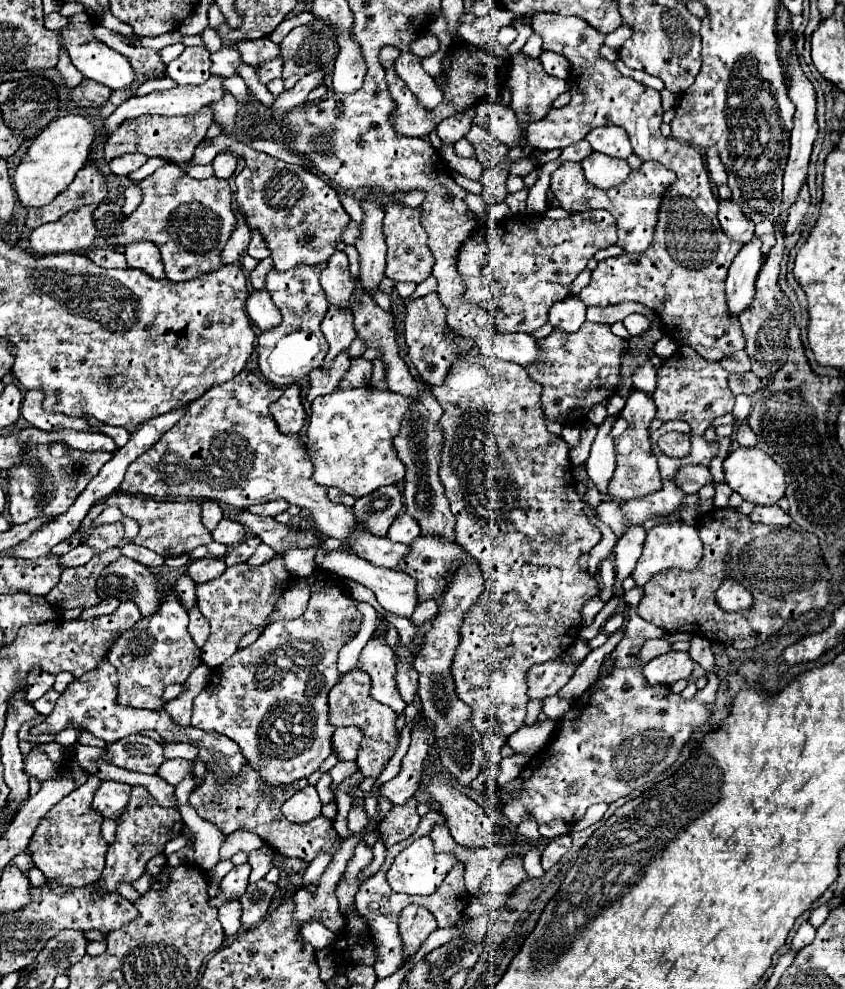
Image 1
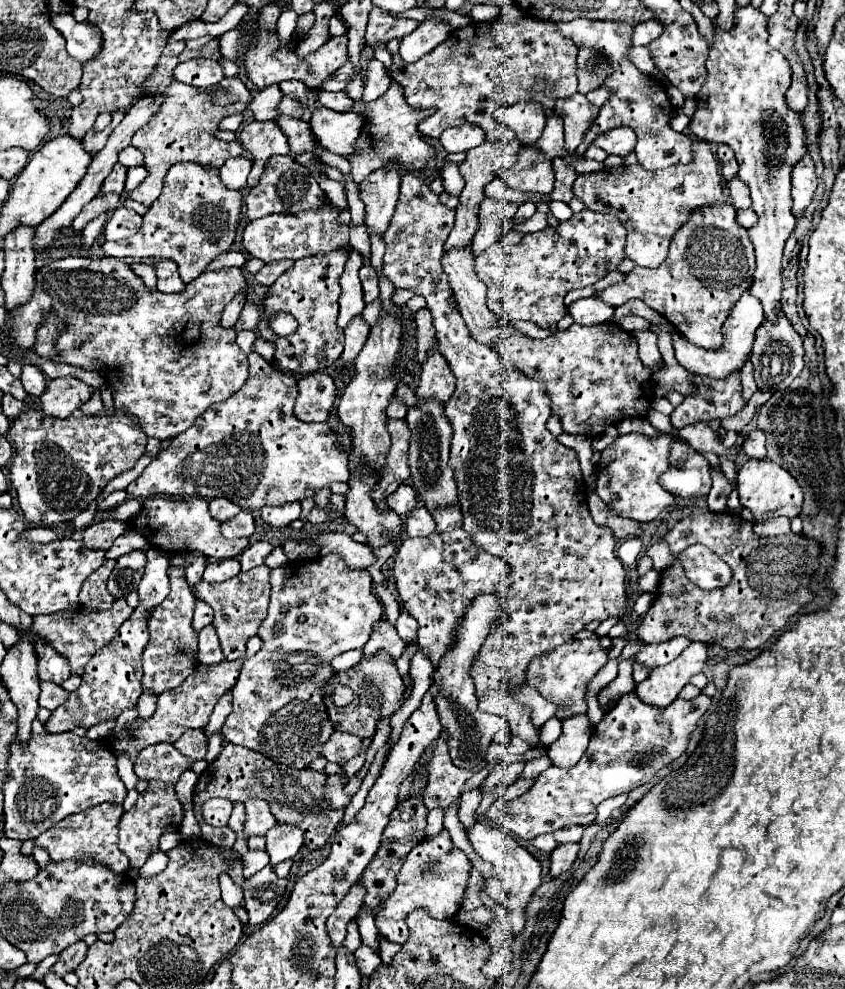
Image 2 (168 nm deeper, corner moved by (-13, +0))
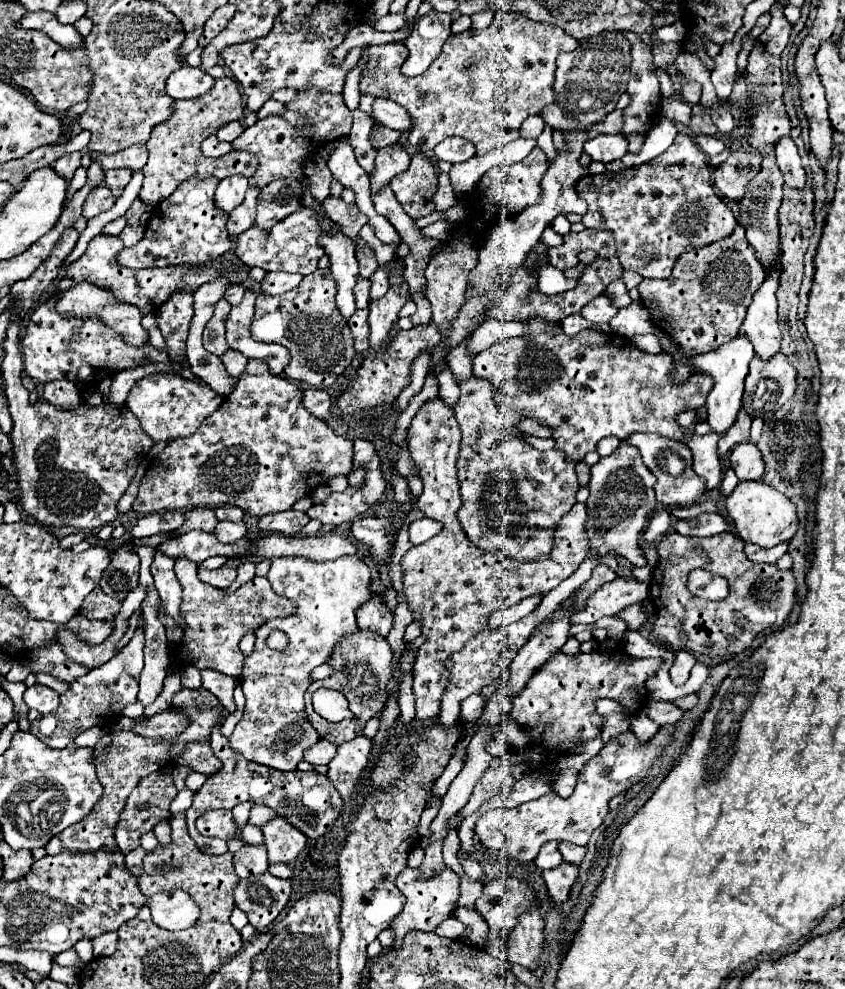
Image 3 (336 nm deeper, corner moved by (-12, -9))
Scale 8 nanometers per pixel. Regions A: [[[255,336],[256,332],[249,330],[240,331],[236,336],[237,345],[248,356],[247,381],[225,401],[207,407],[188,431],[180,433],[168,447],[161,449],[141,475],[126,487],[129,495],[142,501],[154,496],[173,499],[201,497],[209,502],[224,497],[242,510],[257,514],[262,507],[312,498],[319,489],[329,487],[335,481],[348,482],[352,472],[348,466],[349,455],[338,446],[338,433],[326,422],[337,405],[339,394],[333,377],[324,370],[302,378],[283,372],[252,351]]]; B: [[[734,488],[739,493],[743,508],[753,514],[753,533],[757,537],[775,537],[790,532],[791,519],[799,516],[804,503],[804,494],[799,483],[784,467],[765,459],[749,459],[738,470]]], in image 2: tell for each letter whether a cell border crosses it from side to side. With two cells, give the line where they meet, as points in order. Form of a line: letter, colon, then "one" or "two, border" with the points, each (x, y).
A: two, border (298, 378), (293, 413), (303, 421), (325, 422)
B: two, border (790, 520), (786, 516), (782, 516), (755, 522)

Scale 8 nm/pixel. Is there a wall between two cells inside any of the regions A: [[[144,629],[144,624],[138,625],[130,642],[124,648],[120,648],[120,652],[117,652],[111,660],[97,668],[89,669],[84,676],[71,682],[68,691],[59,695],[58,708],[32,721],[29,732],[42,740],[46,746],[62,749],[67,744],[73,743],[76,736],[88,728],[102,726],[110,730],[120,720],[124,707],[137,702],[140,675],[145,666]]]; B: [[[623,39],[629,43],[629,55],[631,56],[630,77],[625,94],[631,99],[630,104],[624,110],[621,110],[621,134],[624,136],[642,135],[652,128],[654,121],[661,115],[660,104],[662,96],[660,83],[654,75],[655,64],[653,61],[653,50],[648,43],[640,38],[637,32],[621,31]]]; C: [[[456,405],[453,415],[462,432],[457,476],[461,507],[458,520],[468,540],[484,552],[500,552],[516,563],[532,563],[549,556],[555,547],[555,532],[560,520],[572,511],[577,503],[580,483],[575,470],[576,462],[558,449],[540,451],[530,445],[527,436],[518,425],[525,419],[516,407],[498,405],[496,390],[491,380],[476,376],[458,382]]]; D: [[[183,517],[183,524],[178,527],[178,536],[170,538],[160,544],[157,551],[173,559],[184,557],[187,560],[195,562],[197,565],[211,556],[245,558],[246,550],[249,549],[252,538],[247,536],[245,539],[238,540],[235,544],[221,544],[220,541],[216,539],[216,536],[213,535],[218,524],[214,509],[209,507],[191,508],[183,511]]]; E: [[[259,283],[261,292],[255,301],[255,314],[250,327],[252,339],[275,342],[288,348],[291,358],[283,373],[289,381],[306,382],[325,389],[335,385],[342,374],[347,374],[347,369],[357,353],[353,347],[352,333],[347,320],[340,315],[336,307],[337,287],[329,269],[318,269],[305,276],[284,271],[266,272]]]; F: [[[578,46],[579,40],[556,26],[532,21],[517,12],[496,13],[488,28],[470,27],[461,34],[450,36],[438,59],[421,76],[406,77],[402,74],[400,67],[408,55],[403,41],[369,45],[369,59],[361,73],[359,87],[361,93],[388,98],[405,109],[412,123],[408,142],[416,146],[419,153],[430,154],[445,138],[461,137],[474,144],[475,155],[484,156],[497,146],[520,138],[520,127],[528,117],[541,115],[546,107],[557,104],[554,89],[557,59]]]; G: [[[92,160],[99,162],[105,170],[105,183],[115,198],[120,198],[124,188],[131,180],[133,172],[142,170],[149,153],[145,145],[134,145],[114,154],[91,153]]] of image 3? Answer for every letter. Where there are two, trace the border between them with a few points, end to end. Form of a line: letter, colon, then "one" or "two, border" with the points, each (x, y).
A: one
B: one
C: one
D: two, border (212, 535), (200, 529), (192, 529), (178, 536)
E: two, border (303, 276), (292, 289), (283, 293), (272, 295), (260, 292)
F: one
G: two, border (105, 171), (111, 168), (126, 168), (131, 173)

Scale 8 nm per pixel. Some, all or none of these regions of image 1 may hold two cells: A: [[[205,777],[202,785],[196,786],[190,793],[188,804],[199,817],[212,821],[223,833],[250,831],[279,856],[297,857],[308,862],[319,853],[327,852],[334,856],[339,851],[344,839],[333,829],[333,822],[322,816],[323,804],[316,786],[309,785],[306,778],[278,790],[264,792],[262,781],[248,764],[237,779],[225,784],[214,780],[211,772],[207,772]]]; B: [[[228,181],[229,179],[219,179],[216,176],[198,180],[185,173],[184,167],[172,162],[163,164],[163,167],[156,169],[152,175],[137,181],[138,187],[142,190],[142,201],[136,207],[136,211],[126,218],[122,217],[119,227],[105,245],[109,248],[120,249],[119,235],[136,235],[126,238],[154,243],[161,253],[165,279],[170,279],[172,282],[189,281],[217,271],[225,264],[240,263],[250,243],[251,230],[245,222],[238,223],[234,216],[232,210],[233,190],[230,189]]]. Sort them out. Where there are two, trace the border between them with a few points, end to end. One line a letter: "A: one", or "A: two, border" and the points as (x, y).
A: two, border (308, 784), (296, 791), (280, 807), (281, 812), (298, 824), (309, 822), (321, 814)
B: two, border (238, 223), (221, 248), (220, 258), (224, 264)

